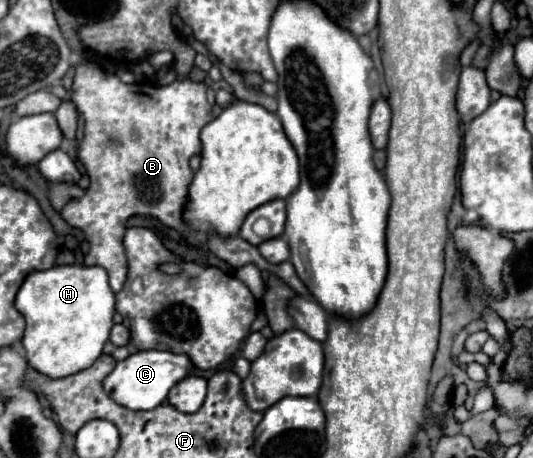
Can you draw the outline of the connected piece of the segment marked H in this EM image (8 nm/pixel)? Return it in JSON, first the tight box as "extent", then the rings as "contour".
{"extent":[16,264,116,378],"contour":[[[64,264],[30,272],[18,290],[16,308],[26,318],[22,346],[30,368],[50,378],[64,378],[90,368],[102,354],[114,326],[116,298],[104,268]]]}

